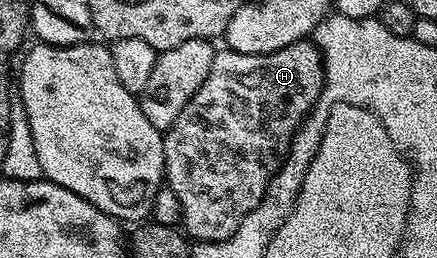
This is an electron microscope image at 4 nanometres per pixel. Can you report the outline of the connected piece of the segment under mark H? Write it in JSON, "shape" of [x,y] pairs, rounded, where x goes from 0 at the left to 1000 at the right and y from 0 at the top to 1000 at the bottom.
{"shape":[[[691,155],[634,202],[563,209],[494,190],[487,264],[469,326],[414,419],[414,450],[373,519],[373,671],[380,733],[405,760],[419,826],[416,888],[430,926],[510,938],[606,760],[620,686],[636,667],[666,578],[666,543],[709,442],[739,353],[739,221],[719,159]]]}

